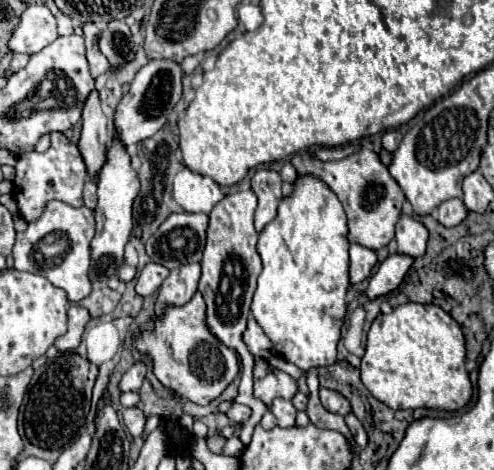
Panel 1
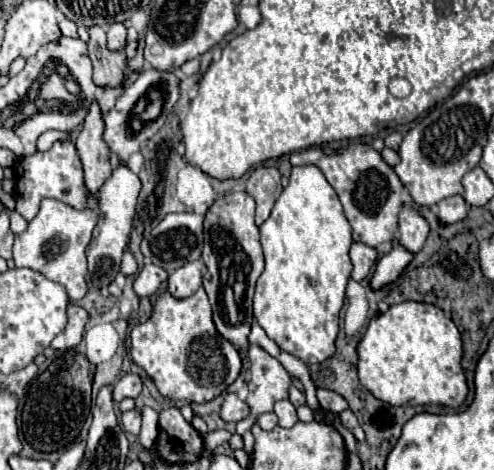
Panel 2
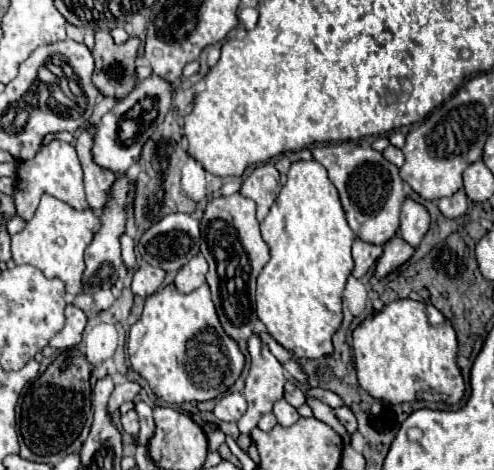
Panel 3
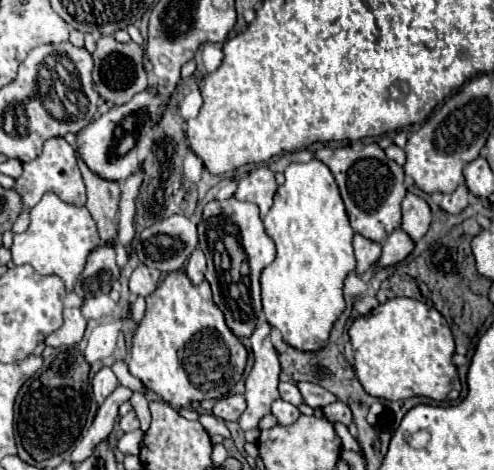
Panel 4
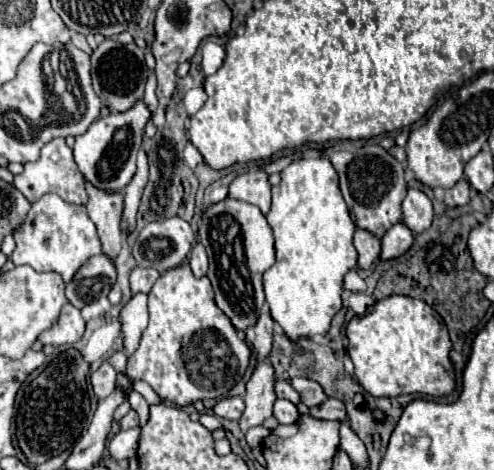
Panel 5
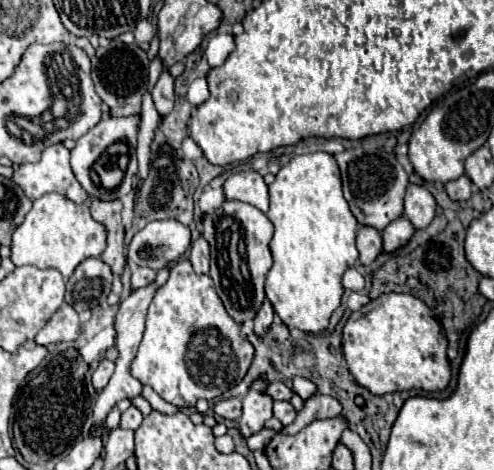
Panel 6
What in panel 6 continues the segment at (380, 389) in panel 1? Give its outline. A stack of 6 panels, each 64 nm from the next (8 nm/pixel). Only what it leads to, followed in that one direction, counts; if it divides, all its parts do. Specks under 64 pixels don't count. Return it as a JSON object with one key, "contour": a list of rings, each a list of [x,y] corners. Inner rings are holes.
{"contour":[[[394,292],[382,294],[380,298],[370,300],[370,304],[366,304],[360,312],[354,312],[344,326],[342,350],[354,380],[376,396],[402,392],[402,390],[442,392],[452,380],[452,372],[446,356],[448,340],[444,328],[434,318],[432,310],[420,298],[414,298],[410,294],[394,294]]]}

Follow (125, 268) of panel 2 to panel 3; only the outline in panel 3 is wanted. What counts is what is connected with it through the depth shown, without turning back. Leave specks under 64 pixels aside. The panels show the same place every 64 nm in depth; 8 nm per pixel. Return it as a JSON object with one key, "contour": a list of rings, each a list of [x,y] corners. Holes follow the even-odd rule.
{"contour":[[[122,234],[122,260],[124,260],[124,266],[126,270],[134,270],[136,266],[136,254],[134,254],[134,242],[128,234]]]}

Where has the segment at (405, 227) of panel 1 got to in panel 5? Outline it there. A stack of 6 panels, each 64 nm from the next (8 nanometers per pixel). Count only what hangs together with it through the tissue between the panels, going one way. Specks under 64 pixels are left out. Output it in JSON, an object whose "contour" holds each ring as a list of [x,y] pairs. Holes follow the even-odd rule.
{"contour":[[[410,188],[402,202],[402,214],[404,214],[402,222],[412,230],[414,236],[418,236],[424,230],[428,230],[432,224],[432,216],[434,216],[432,202],[424,192]]]}

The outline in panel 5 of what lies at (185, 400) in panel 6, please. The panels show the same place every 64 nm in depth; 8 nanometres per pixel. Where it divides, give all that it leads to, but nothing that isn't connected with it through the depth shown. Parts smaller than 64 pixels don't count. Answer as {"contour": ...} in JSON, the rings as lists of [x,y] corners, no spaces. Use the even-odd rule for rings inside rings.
{"contour":[[[188,264],[176,266],[160,276],[148,294],[150,322],[140,338],[138,350],[128,358],[128,376],[144,380],[168,404],[190,406],[196,400],[222,398],[242,380],[250,348],[238,336],[228,316],[216,306],[210,280],[194,278]]]}

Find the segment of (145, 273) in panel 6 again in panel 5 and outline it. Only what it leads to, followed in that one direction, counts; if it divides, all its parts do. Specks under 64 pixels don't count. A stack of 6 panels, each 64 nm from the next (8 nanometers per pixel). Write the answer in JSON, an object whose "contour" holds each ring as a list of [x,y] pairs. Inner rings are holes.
{"contour":[[[136,266],[136,268],[130,272],[130,288],[132,288],[134,294],[138,294],[138,292],[148,294],[158,278],[160,278],[160,272],[156,272],[154,268]]]}

